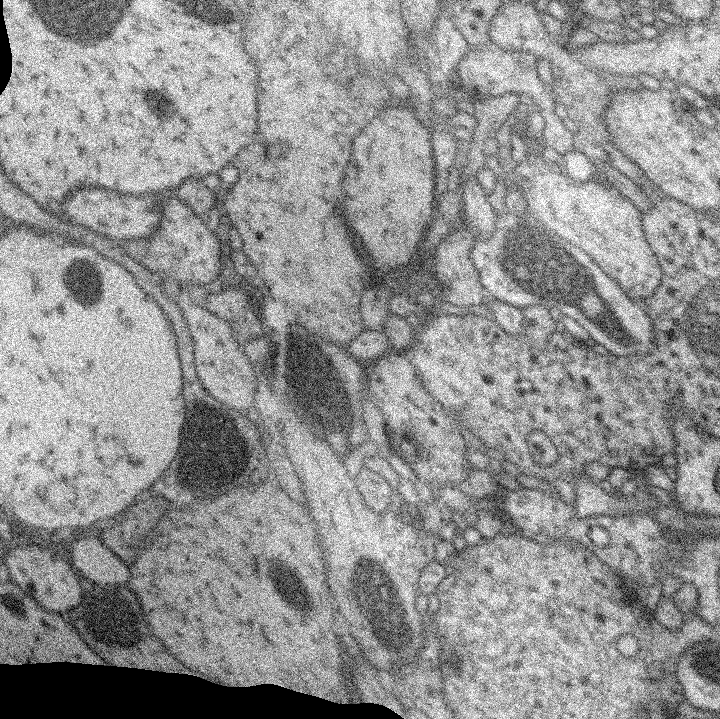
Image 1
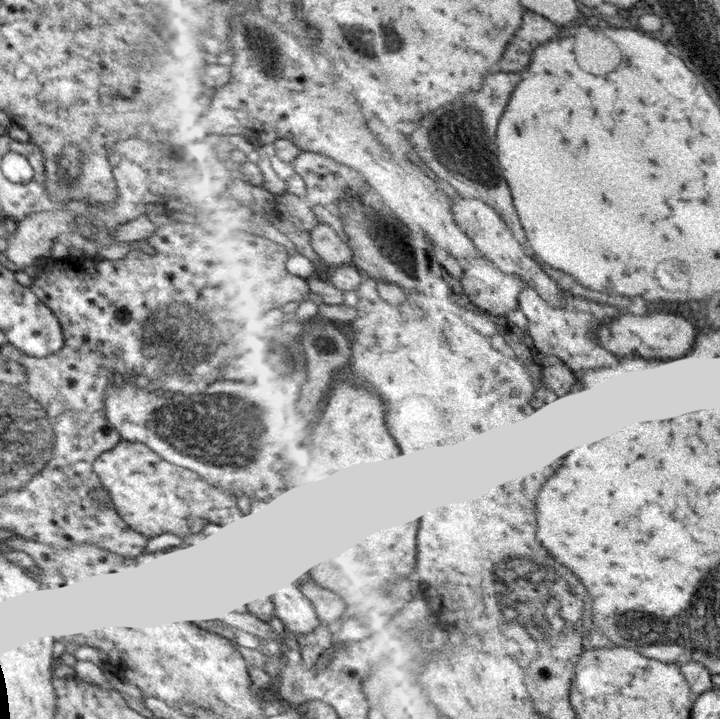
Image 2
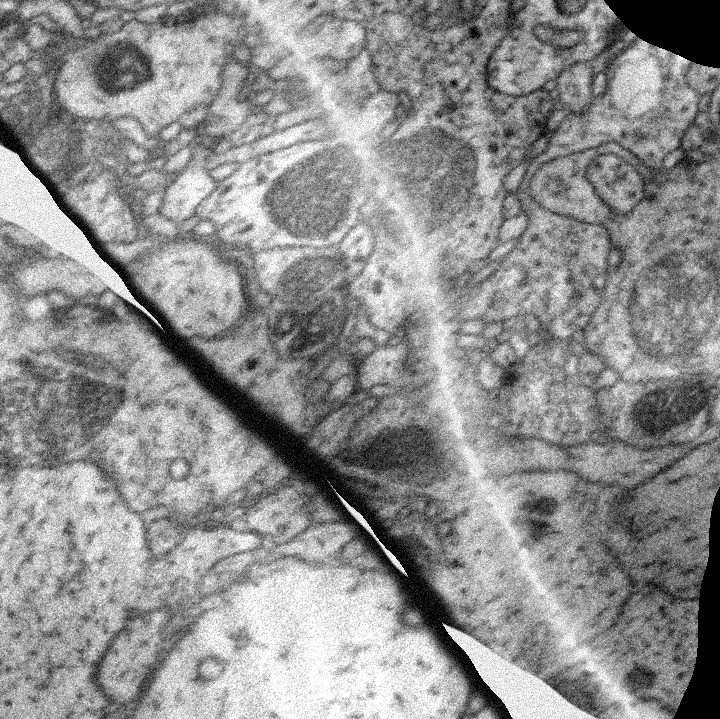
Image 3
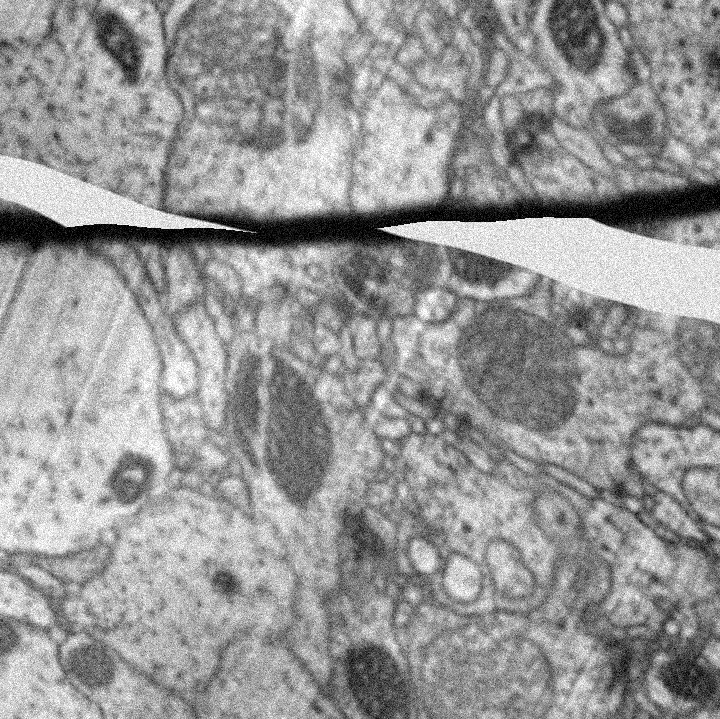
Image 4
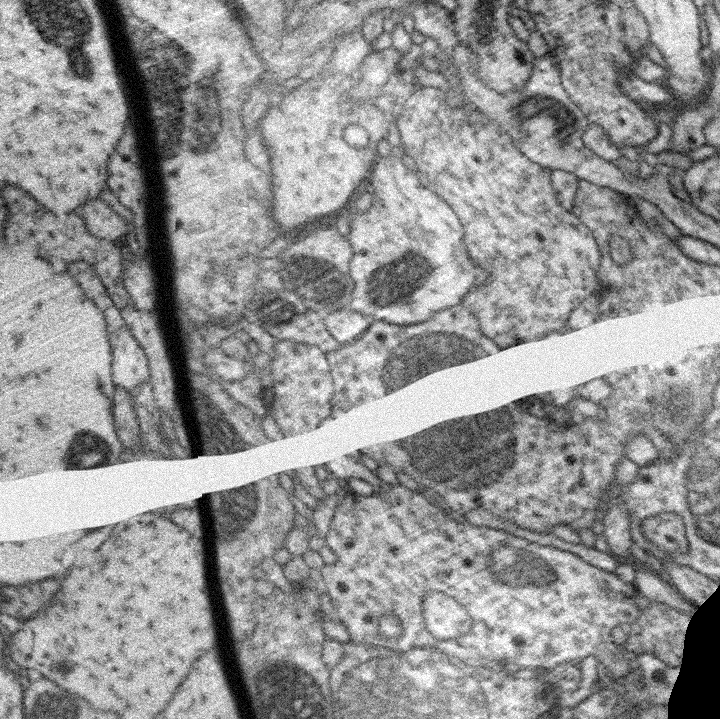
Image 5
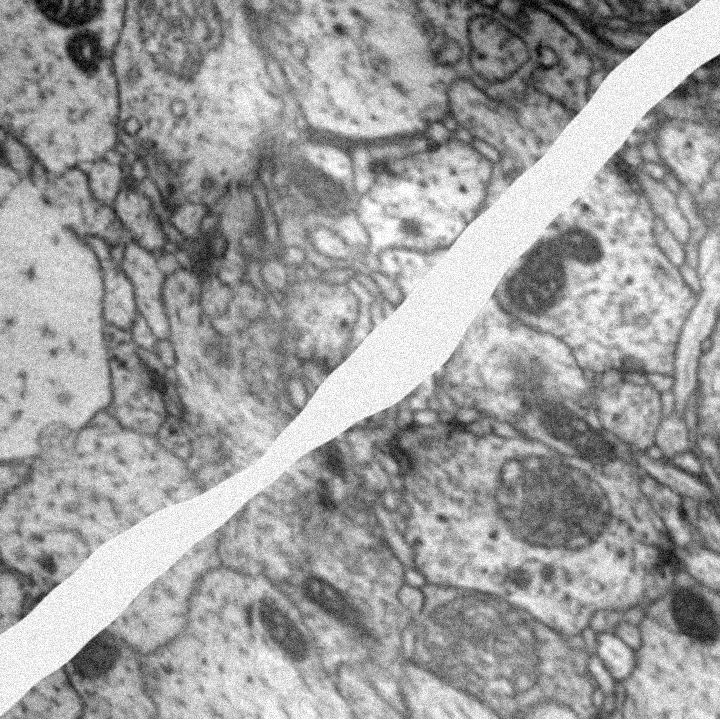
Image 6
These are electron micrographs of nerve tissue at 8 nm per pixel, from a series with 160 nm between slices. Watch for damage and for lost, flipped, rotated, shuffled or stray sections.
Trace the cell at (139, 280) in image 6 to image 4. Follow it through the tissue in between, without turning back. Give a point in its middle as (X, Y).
(210, 357)

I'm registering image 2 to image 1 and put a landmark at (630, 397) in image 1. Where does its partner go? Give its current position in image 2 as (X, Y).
(82, 334)

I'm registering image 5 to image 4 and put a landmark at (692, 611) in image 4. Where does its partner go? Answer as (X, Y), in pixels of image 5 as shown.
(635, 640)

